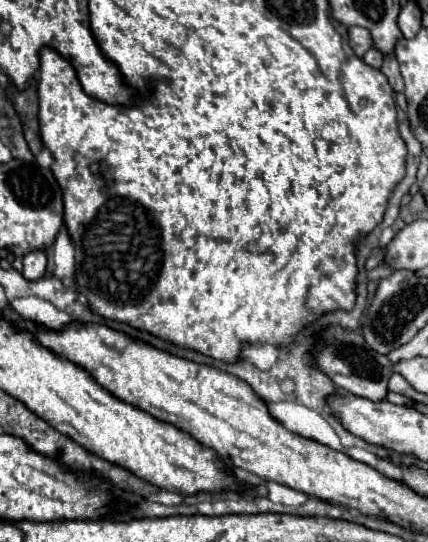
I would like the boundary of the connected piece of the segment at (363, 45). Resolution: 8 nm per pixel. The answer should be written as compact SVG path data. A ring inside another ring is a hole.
M351 26L349 28L349 42L351 42L351 48L353 52L363 58L363 54L373 46L373 38L371 38L371 32L363 26Z

